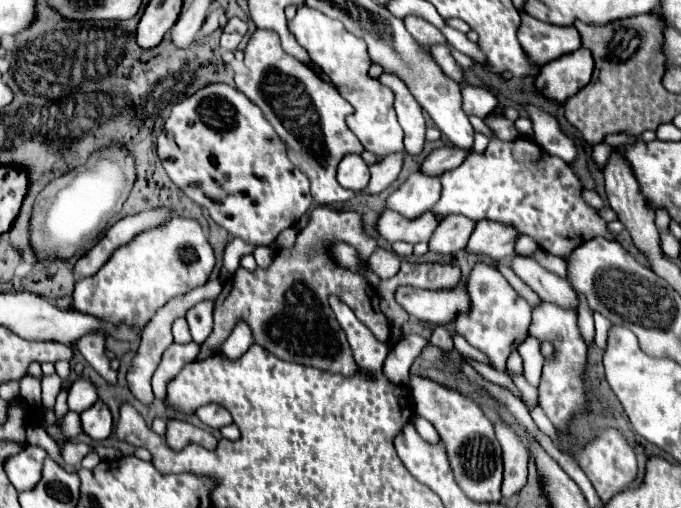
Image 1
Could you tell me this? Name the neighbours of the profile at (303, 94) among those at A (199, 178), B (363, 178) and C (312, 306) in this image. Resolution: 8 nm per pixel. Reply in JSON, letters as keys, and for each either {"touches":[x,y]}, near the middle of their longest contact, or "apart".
{"A":{"touches":[281,141]},"B":{"touches":[336,172]},"C":{"touches":[327,204]}}

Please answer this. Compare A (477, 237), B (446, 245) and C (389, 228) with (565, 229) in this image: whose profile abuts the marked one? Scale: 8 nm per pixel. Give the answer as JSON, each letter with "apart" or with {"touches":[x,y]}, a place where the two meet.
{"A":{"touches":[501,222]},"B":{"touches":[463,215]},"C":{"touches":[437,214]}}

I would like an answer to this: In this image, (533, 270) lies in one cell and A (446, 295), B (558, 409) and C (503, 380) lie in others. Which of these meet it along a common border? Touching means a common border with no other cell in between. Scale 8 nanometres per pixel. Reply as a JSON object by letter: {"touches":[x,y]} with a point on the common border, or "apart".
{"A":"apart","B":{"touches":[559,305]},"C":"apart"}

